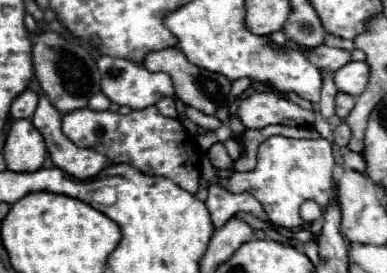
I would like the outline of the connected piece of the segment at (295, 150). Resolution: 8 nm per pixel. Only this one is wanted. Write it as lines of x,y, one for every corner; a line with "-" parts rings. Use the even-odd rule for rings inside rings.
271,137
259,145
257,167
245,173
233,173
229,179
219,179
219,185
231,193
251,193
265,209
275,227
287,227
297,233
309,229
309,221
301,219
299,207
305,201
315,201
323,211
333,195
335,159
327,139
287,139

